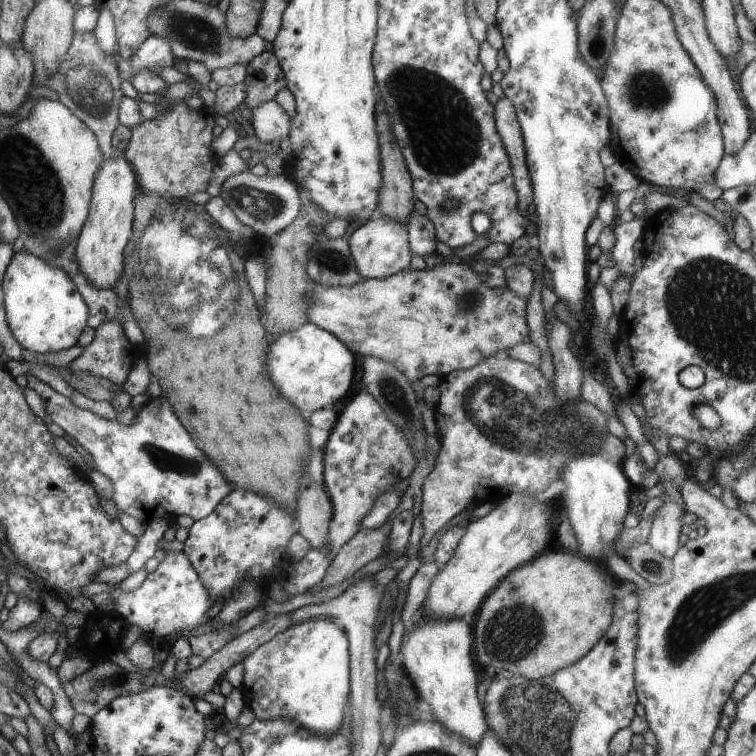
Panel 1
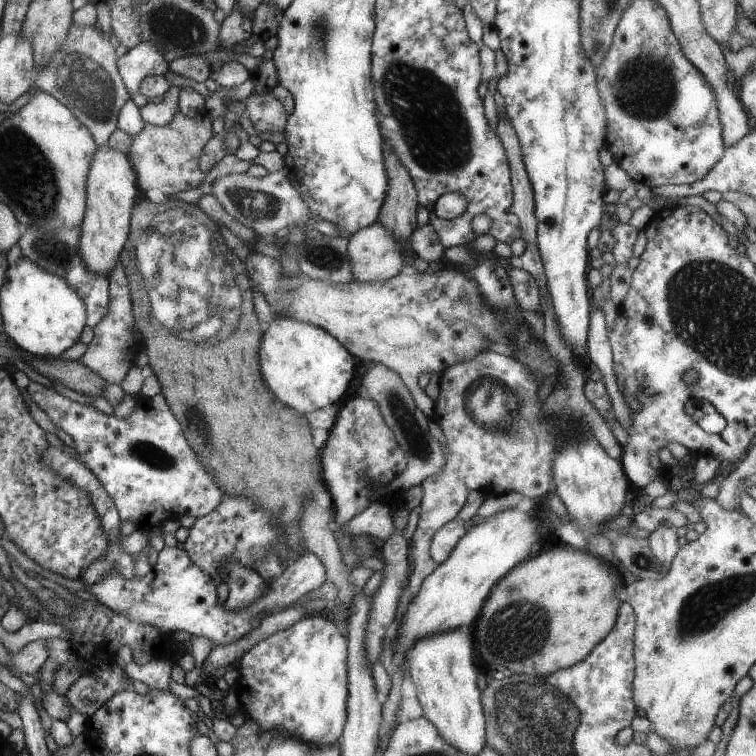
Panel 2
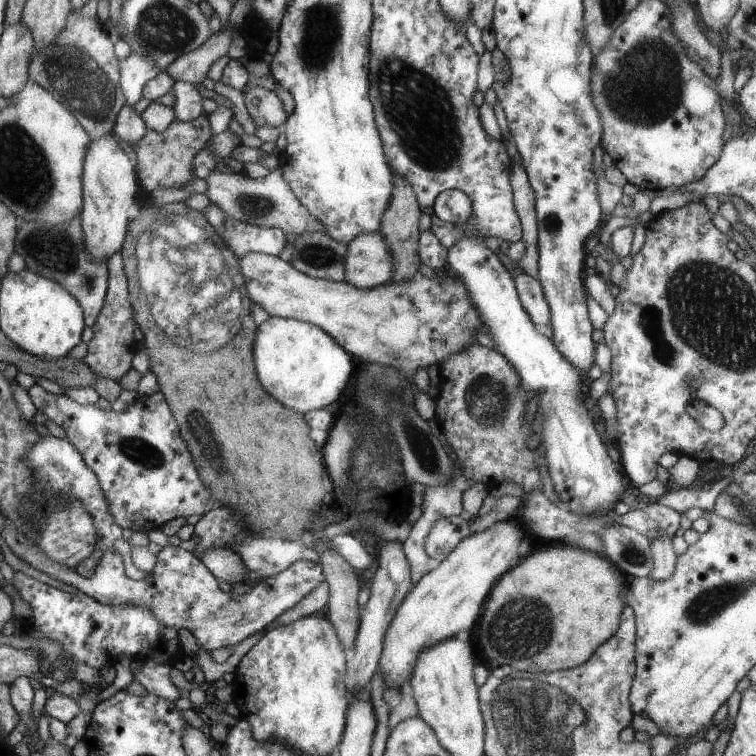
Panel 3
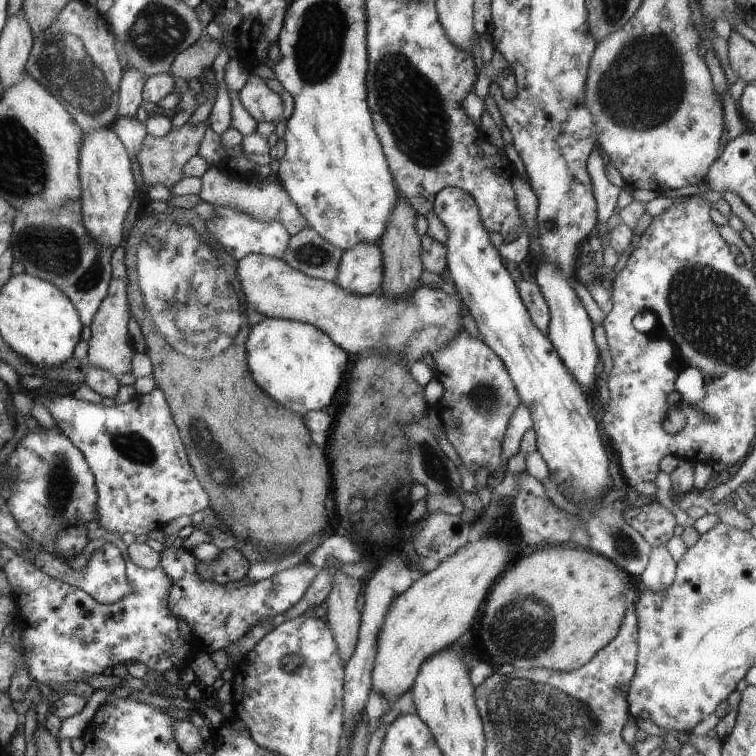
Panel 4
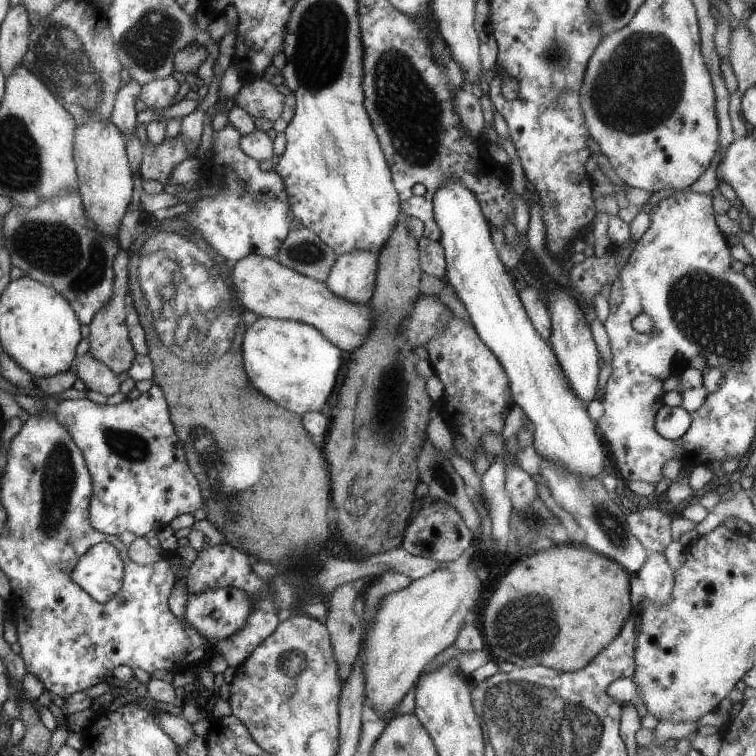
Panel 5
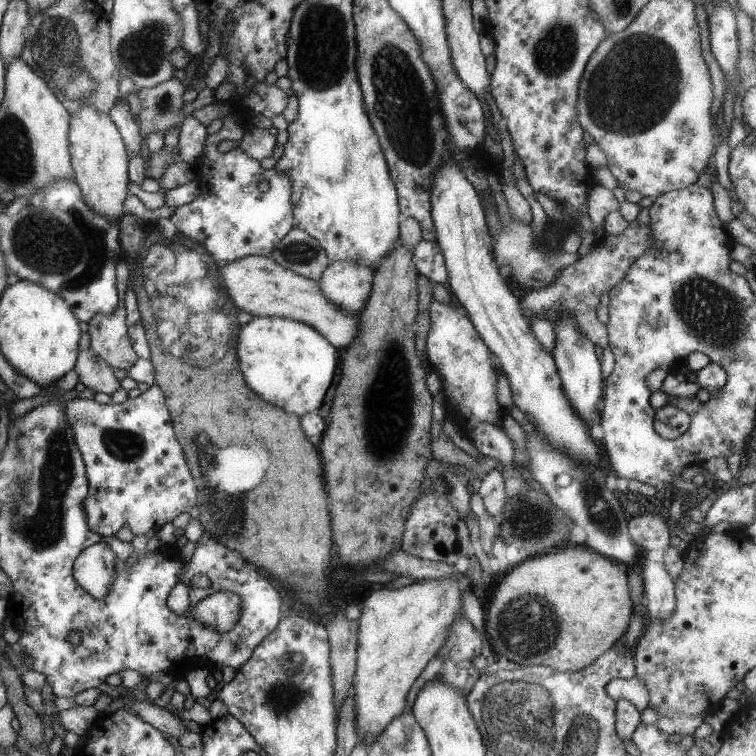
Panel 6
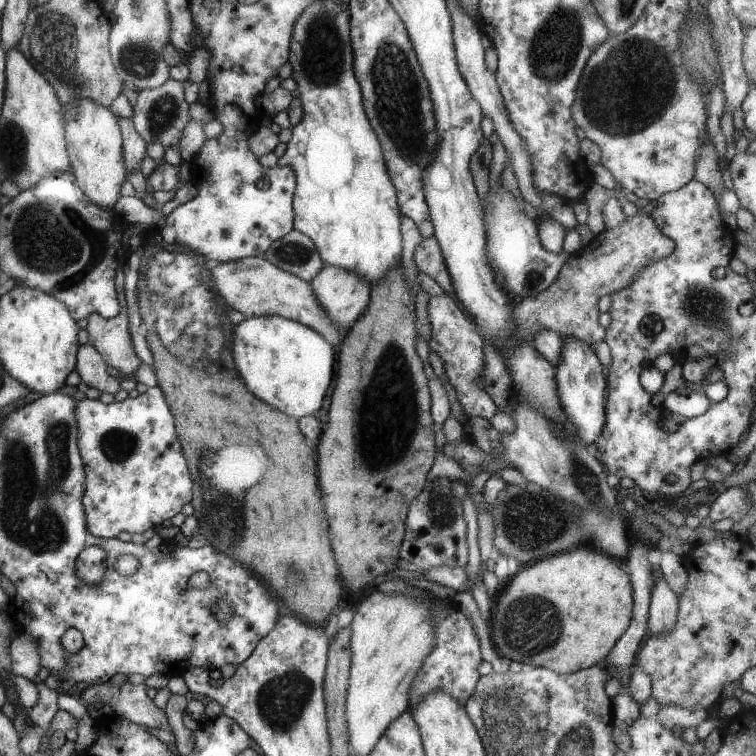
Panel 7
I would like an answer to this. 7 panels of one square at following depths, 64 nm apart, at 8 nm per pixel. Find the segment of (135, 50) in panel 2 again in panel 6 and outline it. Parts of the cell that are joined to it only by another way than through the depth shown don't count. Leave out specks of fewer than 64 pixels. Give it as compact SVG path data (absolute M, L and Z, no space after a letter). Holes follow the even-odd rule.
M125 97L117 99L115 103L108 112L111 122L115 124L123 144L125 146L125 152L127 156L135 156L141 148L141 136L139 136L139 130L137 124L135 124L135 115L131 114L129 110L129 105Z

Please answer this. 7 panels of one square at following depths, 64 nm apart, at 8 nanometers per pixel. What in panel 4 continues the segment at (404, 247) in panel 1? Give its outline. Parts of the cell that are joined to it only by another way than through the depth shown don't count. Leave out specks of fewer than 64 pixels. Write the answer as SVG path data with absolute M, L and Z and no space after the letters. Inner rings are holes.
M377 241L371 244L361 242L343 251L333 284L337 284L341 290L349 294L359 296L376 292L381 286L383 274L379 245Z

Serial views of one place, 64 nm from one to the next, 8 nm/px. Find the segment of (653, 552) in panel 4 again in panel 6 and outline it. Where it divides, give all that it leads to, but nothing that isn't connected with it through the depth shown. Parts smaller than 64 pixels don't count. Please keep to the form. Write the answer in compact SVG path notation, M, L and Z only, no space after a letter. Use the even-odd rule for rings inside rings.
M646 556L641 576L647 600L645 608L650 620L667 620L675 606L674 583L667 574L667 568L661 562L648 560Z

